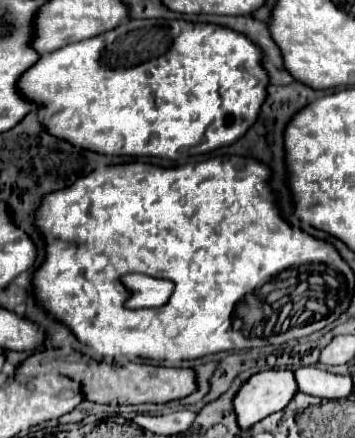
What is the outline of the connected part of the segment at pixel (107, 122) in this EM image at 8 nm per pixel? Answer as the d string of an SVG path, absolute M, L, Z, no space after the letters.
M130 19L130 21L122 21L122 25L118 25L116 29L106 31L98 37L78 41L74 45L66 45L50 55L42 55L34 63L34 67L24 71L22 77L18 79L18 93L26 101L42 107L40 123L52 137L64 139L64 141L72 143L74 147L88 149L88 151L100 153L100 155L178 159L180 153L202 155L202 153L210 153L218 147L230 145L236 139L240 139L258 117L258 109L260 109L262 101L266 99L266 81L268 81L266 71L262 69L262 65L258 65L258 49L254 49L254 45L250 45L250 41L246 41L246 37L238 37L238 33L230 33L230 29L218 29L218 25L210 25L210 23L188 23L182 19L172 19L172 21L168 21L168 19Z

